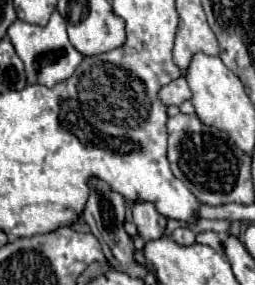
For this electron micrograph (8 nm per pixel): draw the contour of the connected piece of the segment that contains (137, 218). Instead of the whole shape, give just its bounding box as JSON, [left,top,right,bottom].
[133,201,167,239]

